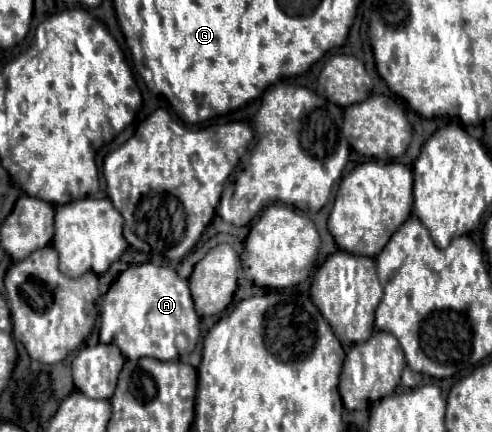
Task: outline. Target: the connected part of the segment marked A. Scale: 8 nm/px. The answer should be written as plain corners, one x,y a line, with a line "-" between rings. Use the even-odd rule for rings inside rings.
150,262
130,266
119,274
110,290
101,297
98,307
100,342
116,344
130,360
142,356
178,360
182,354
190,354
200,338
200,318
192,304
188,280
180,278
166,266
154,266
-
180,334
186,336
186,346
178,344

